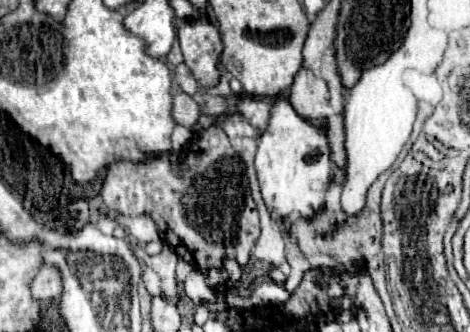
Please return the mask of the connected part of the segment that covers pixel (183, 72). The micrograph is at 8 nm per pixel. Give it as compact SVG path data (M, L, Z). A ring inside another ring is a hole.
M179 64L179 66L175 68L175 82L177 82L179 88L181 88L185 94L189 94L189 96L193 96L193 94L199 90L199 84L195 82L191 70L189 70L185 64Z

